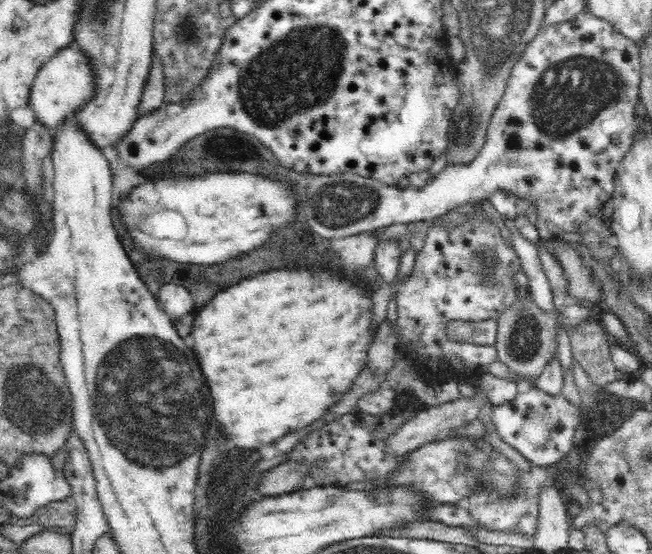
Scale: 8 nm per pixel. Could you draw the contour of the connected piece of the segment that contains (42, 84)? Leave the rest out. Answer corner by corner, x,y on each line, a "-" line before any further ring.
74,39
68,46
56,50
40,67
34,80
30,107
36,117
40,117
52,130
57,130
56,128
63,128
74,115
82,112
98,96
98,90
100,81
94,67
94,57
82,47
78,39

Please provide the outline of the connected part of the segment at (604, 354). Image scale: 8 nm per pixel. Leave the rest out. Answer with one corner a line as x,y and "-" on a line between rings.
583,323
570,333
571,352
585,370
590,383
599,388
616,381
616,367
608,333
602,323

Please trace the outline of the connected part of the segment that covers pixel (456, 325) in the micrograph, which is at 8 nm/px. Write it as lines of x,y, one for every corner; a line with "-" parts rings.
458,320
449,322
446,326
446,336
450,342
486,346
496,343
498,330
494,321
473,324

